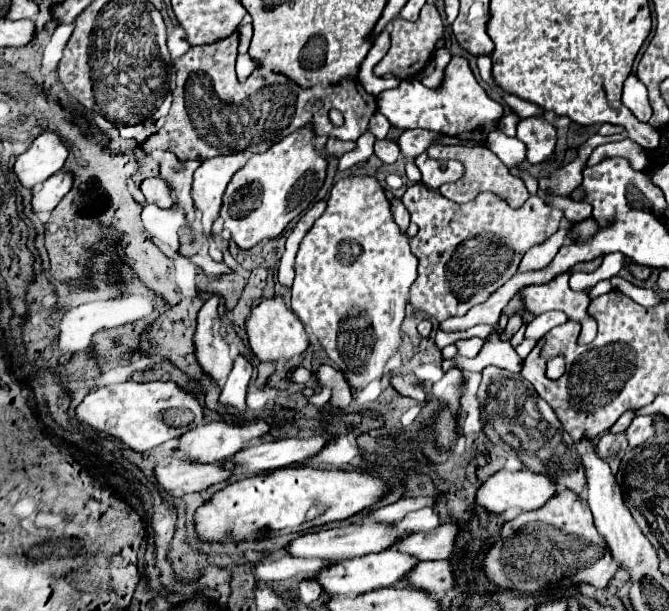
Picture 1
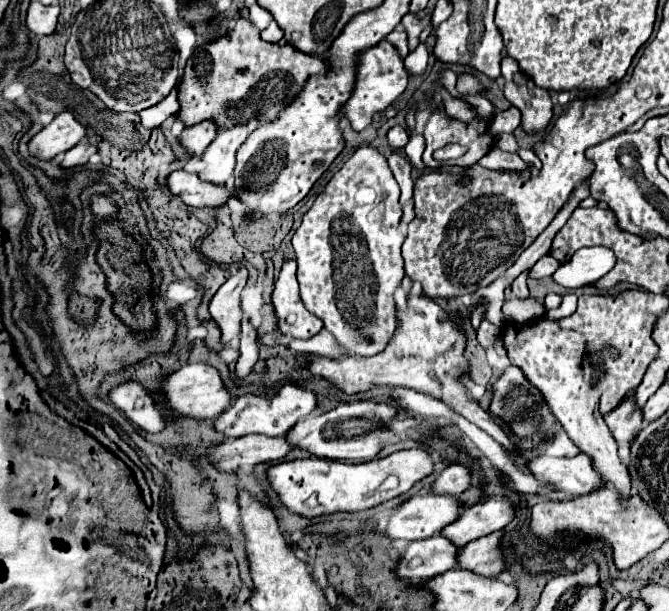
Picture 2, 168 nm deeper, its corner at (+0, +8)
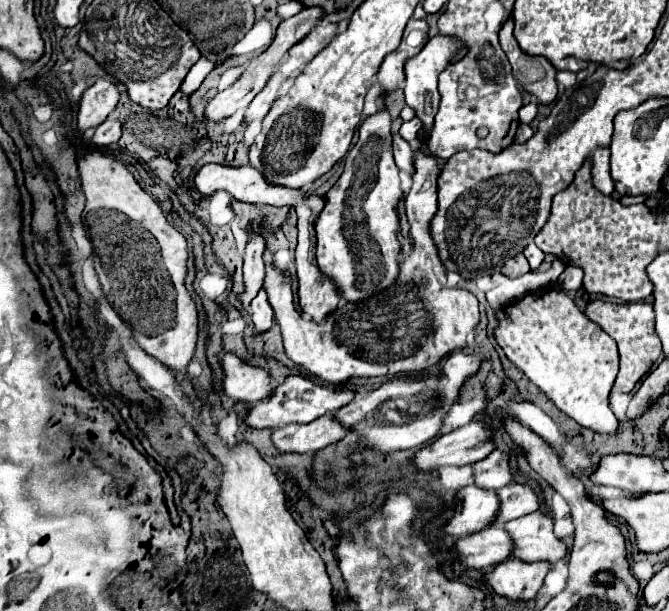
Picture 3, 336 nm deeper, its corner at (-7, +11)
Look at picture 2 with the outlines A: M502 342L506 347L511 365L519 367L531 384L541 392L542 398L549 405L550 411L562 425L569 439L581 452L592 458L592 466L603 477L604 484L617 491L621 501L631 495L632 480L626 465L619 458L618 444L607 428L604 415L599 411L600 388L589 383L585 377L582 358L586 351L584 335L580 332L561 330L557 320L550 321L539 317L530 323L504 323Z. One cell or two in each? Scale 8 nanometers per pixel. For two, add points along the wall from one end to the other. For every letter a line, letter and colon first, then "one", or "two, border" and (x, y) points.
A: one

